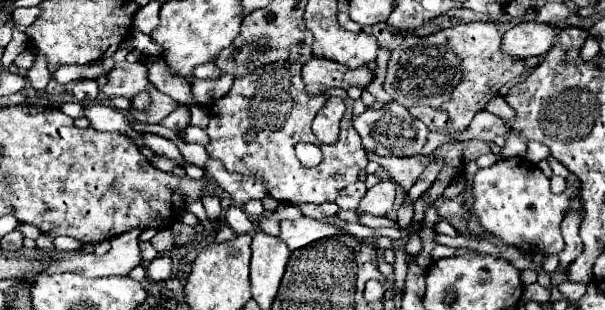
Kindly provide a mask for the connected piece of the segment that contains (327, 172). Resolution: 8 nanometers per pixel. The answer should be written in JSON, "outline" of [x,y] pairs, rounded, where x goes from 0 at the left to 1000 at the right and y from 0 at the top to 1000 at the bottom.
{"outline":[[[471,194],[458,206],[441,206],[438,219],[425,219],[425,232],[392,252],[382,290],[345,348],[349,387],[342,406],[342,432],[349,452],[339,471],[342,497],[355,516],[365,516],[375,555],[428,568],[438,587],[445,626],[464,652],[554,652],[557,626],[570,600],[593,581],[593,561],[603,548],[610,516],[597,471],[597,445],[582,403],[583,329],[567,290],[574,355],[562,394],[560,448],[550,468],[529,468],[536,510],[527,535],[498,535],[484,477],[491,458],[521,465],[514,387],[537,335],[537,323],[540,303],[517,310],[504,290],[494,200]]]}

